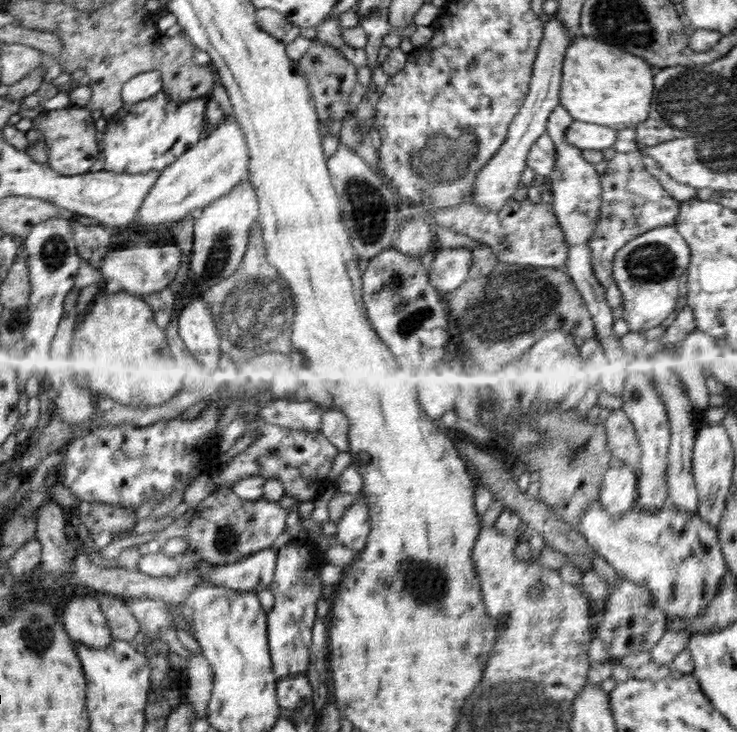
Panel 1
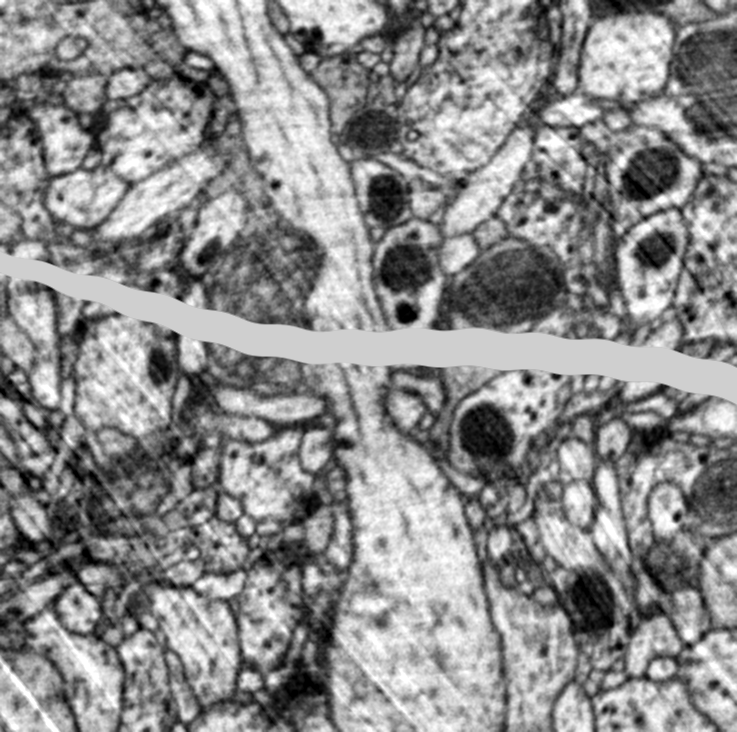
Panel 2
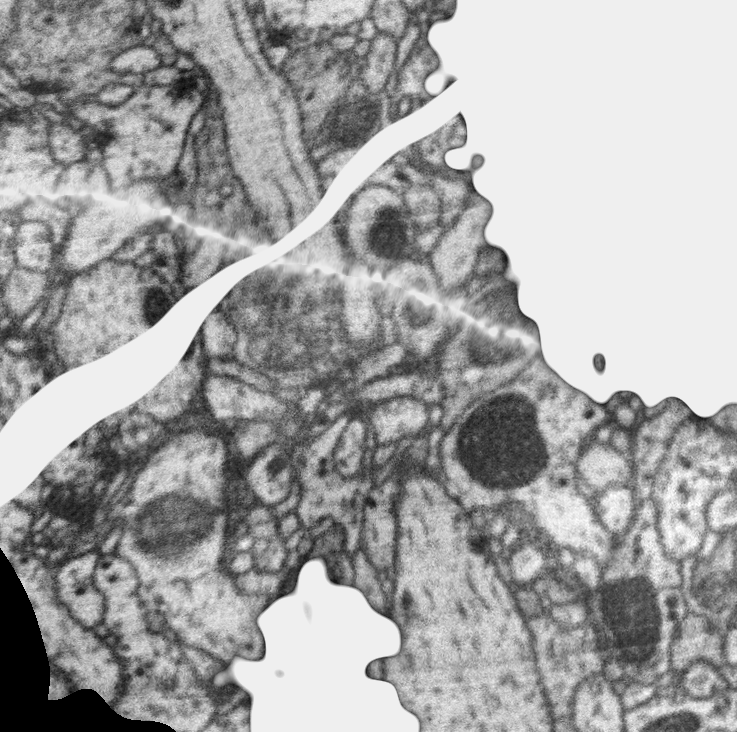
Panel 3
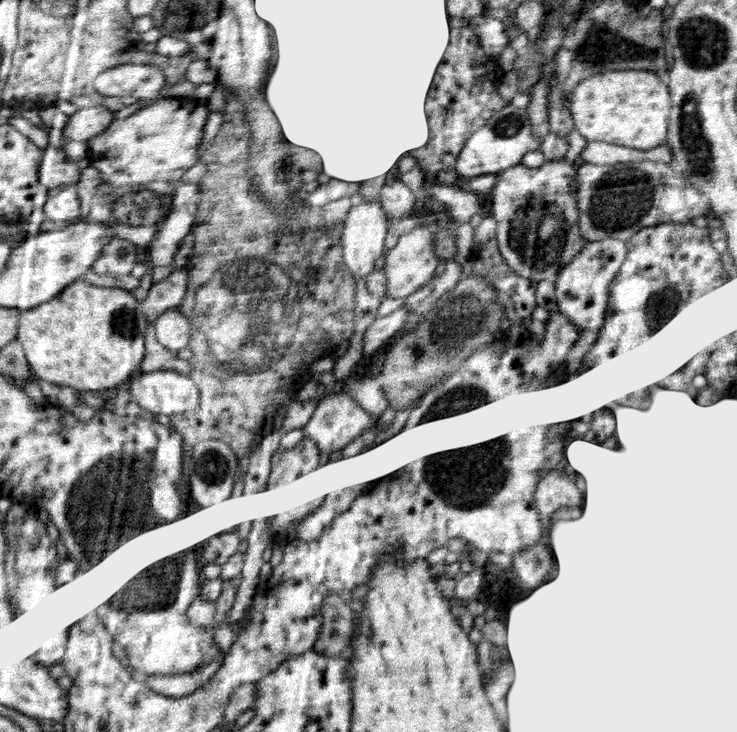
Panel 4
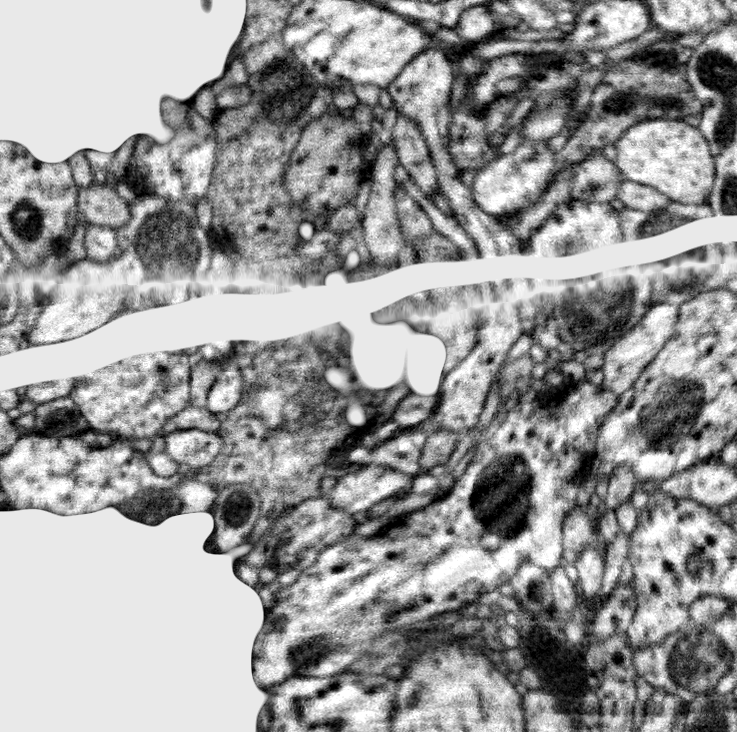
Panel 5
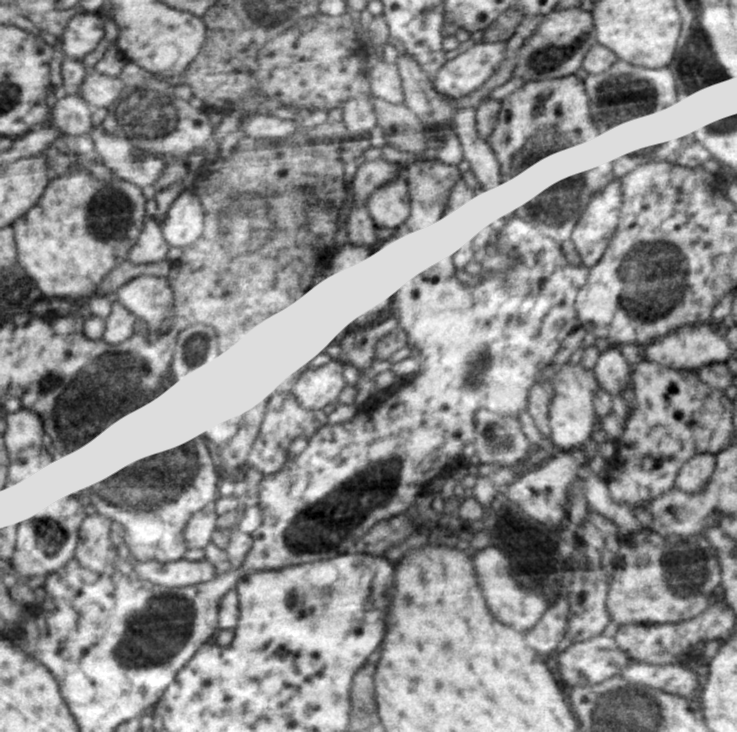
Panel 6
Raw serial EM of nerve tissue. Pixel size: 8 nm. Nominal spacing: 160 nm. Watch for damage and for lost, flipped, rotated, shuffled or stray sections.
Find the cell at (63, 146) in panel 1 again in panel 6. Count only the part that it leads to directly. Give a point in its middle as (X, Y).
(100, 91)

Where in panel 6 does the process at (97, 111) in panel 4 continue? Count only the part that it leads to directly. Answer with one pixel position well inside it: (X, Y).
(84, 34)

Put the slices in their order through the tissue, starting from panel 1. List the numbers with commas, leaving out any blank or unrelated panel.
1, 2, 3, 4, 5, 6

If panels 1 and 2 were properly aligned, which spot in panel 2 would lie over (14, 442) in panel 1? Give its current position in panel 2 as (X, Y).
(27, 477)

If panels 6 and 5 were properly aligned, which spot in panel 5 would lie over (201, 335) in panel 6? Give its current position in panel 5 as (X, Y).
(240, 488)

